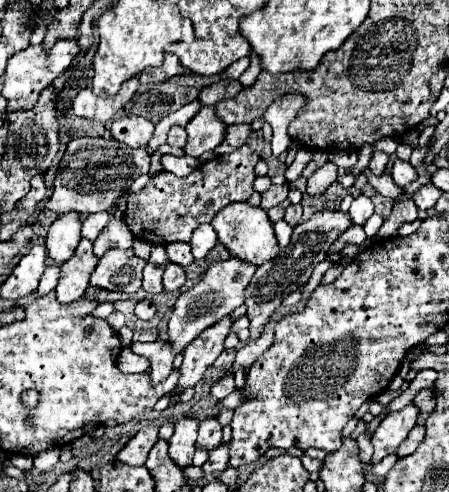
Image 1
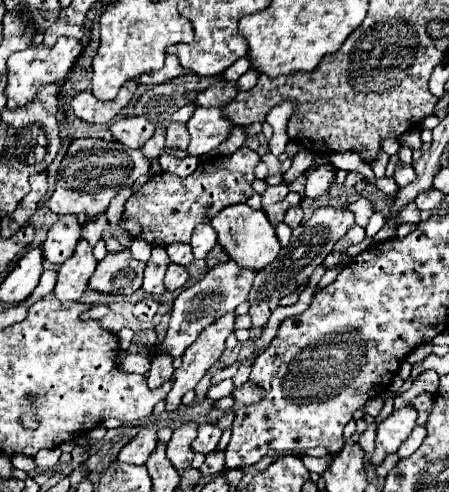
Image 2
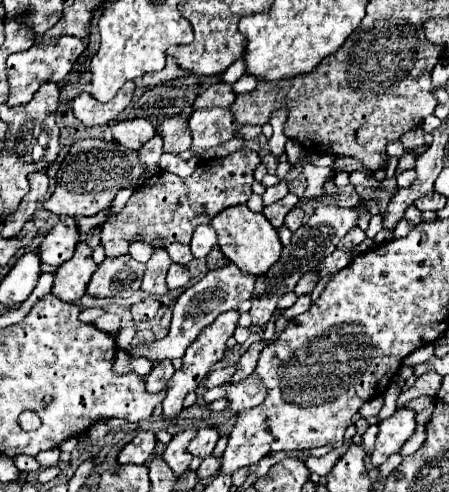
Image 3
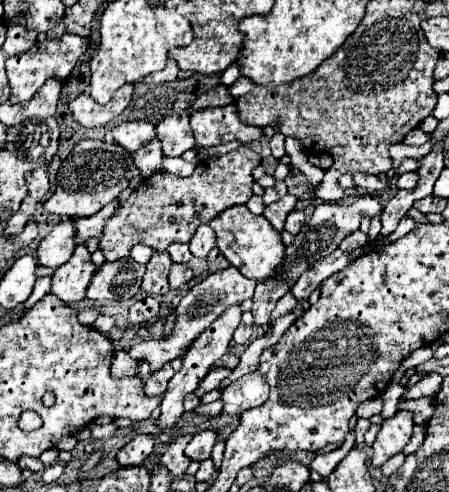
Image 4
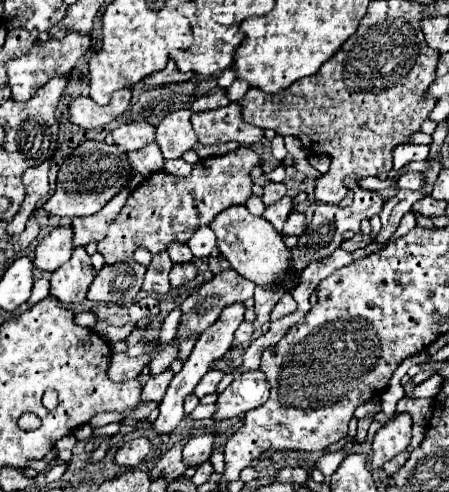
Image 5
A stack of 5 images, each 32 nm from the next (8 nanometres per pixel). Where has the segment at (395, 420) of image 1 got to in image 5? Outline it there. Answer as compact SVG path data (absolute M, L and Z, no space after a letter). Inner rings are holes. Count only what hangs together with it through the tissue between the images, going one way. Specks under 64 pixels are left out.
M396 414L392 420L388 420L378 432L372 442L372 468L382 468L384 462L394 458L396 454L404 452L412 438L412 418L404 414Z

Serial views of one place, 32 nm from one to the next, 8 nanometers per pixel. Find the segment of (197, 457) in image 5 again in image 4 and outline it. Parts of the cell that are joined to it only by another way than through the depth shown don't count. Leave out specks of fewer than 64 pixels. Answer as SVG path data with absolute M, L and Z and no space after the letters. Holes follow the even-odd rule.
M200 430L190 444L186 446L186 456L190 456L192 460L206 460L210 458L210 452L216 444L216 432L214 430Z

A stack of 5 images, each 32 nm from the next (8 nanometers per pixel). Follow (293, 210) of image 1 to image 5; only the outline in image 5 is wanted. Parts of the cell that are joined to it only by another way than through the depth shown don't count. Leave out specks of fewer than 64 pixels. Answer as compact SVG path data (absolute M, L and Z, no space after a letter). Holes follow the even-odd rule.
M292 212L284 224L284 234L292 234L292 236L300 236L306 230L306 220L304 214L300 212Z

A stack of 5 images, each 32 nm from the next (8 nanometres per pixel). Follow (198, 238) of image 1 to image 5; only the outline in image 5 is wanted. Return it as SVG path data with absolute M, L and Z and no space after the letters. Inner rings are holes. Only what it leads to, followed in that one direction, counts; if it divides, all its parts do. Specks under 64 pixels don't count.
M210 226L198 228L194 232L194 236L190 238L188 246L190 246L190 250L192 250L192 254L196 258L206 258L214 250L214 246L216 246L216 236L214 236L212 228Z

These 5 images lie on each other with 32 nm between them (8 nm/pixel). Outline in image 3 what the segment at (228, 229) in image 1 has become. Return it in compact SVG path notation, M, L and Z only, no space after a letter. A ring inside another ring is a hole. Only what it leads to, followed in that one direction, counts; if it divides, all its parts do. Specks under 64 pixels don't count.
M246 204L236 208L226 208L224 212L220 212L220 216L212 218L210 226L218 234L218 246L224 252L224 256L230 262L234 262L242 272L262 276L280 258L282 244L276 228L266 220L262 212L252 212Z

